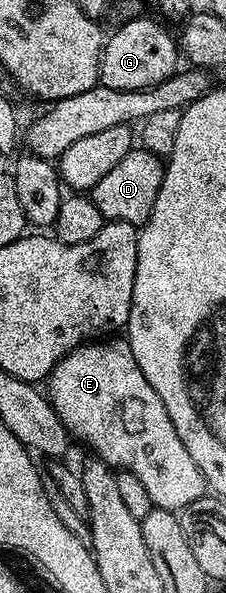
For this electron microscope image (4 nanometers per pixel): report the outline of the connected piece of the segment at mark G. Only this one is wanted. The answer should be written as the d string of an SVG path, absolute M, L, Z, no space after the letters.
M131 16L126 19L120 30L110 31L109 37L103 43L103 59L99 61L99 79L102 85L109 88L117 88L118 90L147 90L150 86L156 86L176 73L175 66L181 62L181 50L171 39L171 34L159 22L154 22L151 18L143 18L144 16Z

